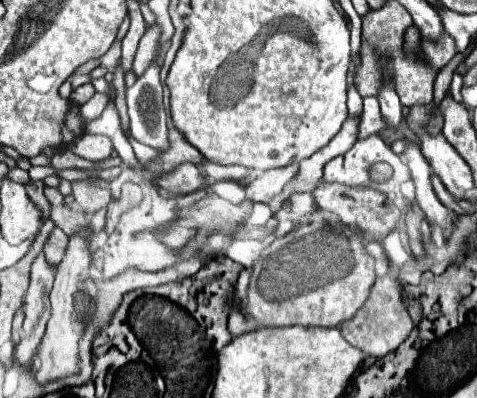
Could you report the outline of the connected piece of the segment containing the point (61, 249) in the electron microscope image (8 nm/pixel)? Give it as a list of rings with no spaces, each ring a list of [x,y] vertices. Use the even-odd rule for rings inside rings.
[[[55,228],[53,234],[49,236],[47,244],[45,244],[45,260],[47,260],[49,266],[53,266],[55,270],[57,270],[57,266],[59,266],[59,262],[63,260],[63,254],[65,254],[65,250],[67,250],[67,242],[69,242],[67,234],[65,234],[61,228]]]

